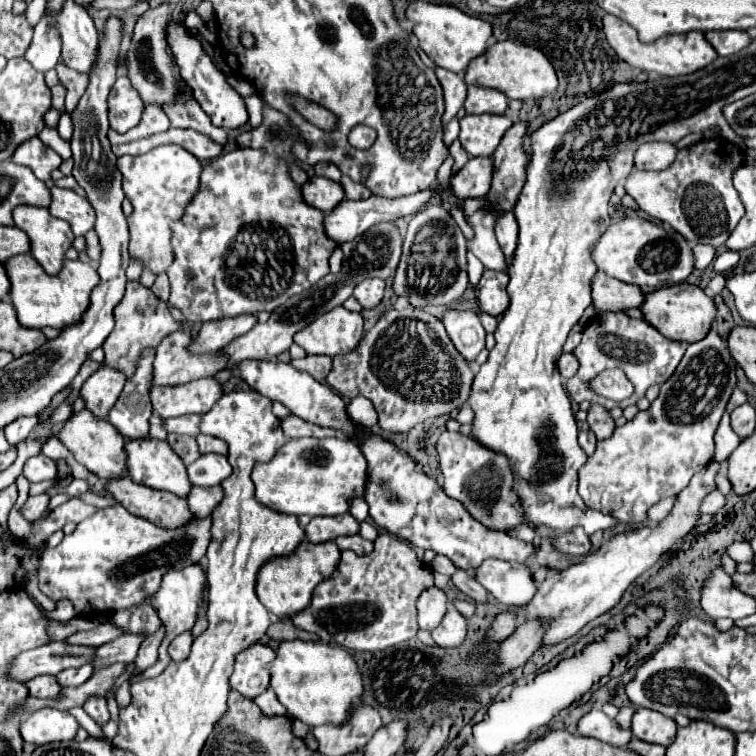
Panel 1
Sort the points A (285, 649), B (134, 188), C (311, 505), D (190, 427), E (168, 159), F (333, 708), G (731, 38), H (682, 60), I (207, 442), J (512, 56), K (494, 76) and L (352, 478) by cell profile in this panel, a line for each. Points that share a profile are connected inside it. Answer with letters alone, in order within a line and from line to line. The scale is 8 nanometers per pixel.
A F
B E
C L
D
G
H
I
J K

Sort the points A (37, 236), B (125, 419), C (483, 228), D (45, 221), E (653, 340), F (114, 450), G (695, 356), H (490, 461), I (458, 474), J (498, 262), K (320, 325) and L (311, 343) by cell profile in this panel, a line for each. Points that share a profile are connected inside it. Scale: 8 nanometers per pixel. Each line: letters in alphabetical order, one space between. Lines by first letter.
A D
B
C J
E
F
G
H I
K L

